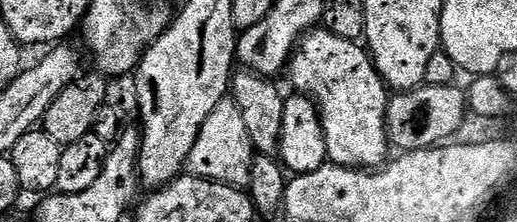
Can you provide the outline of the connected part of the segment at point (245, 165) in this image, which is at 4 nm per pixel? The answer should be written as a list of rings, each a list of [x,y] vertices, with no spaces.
[[[227,97],[220,101],[220,105],[216,105],[216,109],[212,109],[212,113],[208,113],[208,121],[204,121],[196,137],[196,145],[192,145],[188,171],[191,175],[199,175],[201,179],[245,188],[250,181],[255,154],[244,117],[240,117],[240,109],[233,98]]]

